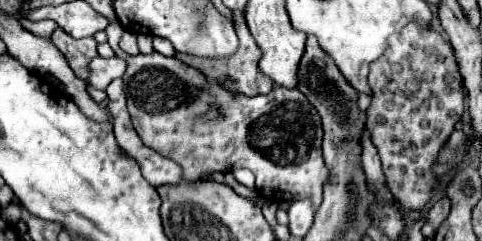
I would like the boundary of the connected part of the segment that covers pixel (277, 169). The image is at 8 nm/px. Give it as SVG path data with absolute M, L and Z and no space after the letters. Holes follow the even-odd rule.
M113 21L105 33L108 44L117 57L127 61L127 71L123 75L125 93L127 93L127 109L133 121L133 127L141 141L147 147L153 147L163 157L173 159L183 167L183 177L187 181L197 181L205 173L215 171L231 171L235 167L247 167L255 175L255 189L263 199L269 201L295 201L301 197L309 197L315 207L321 205L323 199L323 183L329 177L325 171L325 163L321 157L321 119L315 107L301 95L297 89L287 89L275 85L269 95L237 95L229 91L221 81L211 81L199 69L181 63L175 57L165 57L161 53L151 55L125 55L119 47L120 38L125 32L118 21ZM217 109L219 115L215 119L207 119L207 111Z

